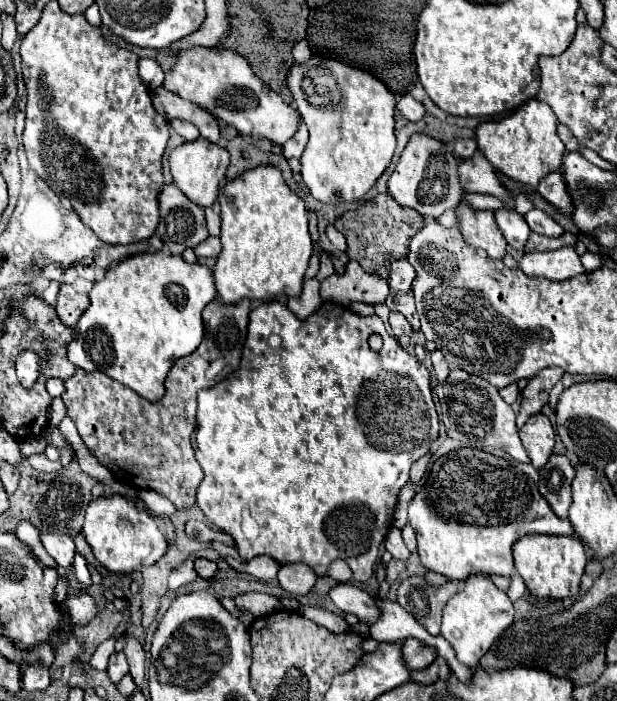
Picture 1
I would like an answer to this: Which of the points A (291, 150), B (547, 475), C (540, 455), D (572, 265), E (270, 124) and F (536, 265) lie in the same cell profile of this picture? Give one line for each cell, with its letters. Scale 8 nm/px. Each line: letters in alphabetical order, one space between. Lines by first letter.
A
B
C
D F
E

